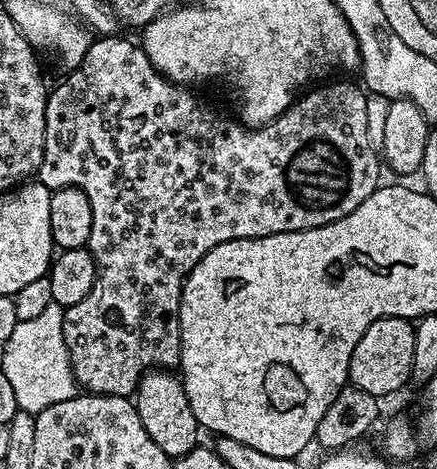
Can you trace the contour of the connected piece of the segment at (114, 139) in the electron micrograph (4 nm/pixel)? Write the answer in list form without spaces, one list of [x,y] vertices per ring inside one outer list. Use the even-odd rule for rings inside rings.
[[[102,35],[95,38],[85,53],[84,59],[75,69],[69,70],[66,79],[49,90],[46,98],[46,134],[44,135],[44,159],[36,174],[37,180],[50,190],[76,187],[88,195],[92,203],[92,235],[88,246],[96,263],[96,283],[80,303],[65,306],[63,315],[64,343],[67,344],[71,367],[77,384],[83,390],[103,397],[130,397],[142,382],[142,376],[151,371],[170,371],[181,362],[182,336],[180,335],[180,299],[186,276],[204,259],[212,247],[228,243],[232,239],[252,239],[267,237],[277,233],[291,233],[301,229],[311,229],[344,219],[368,195],[379,188],[378,165],[380,169],[379,150],[370,142],[368,135],[367,94],[361,86],[356,87],[346,79],[315,86],[303,92],[274,121],[257,127],[243,127],[233,116],[221,117],[214,109],[201,105],[193,97],[191,90],[168,80],[158,73],[148,59],[147,53],[137,42],[130,42],[119,35]]]

